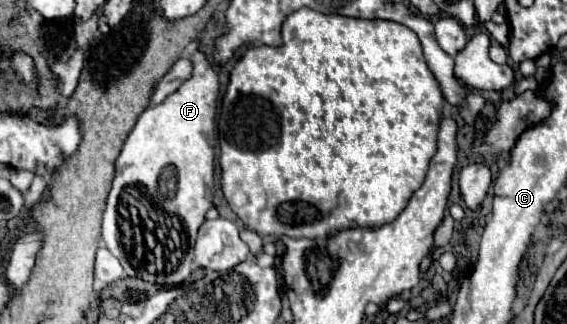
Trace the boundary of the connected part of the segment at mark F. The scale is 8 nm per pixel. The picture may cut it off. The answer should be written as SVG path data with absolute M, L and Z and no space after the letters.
M194 51L194 55L190 57L192 65L194 65L194 73L192 77L176 91L172 93L164 103L160 105L150 105L138 119L138 123L134 125L132 133L128 135L122 153L116 161L116 177L112 181L110 195L108 195L108 205L104 211L104 221L102 221L102 239L106 243L106 247L110 249L112 255L118 257L118 261L122 263L124 271L128 277L138 277L144 279L148 283L154 285L180 285L182 281L186 281L192 273L192 261L194 261L194 245L196 242L196 231L198 227L204 223L206 211L212 207L212 199L214 199L214 143L216 143L216 124L215 117L219 100L219 79L216 77L214 67L210 65L210 61L206 61L206 55L202 51Z

